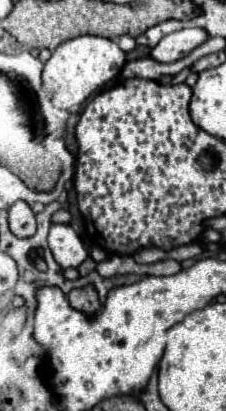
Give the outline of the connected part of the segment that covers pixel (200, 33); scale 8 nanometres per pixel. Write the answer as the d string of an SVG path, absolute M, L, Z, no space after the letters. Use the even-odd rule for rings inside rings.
M184 28L178 32L172 32L164 36L152 50L150 58L162 64L174 62L184 58L190 50L194 50L198 44L202 44L208 38L208 34L202 28Z

